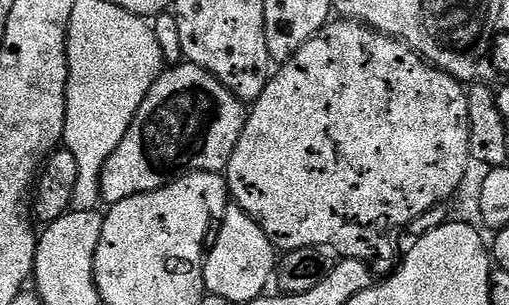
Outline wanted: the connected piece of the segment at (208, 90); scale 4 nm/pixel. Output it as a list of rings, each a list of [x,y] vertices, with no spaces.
[[[182,61],[162,70],[155,85],[151,85],[143,105],[139,105],[139,113],[135,113],[135,121],[131,121],[127,137],[119,141],[119,149],[115,149],[103,165],[101,203],[112,205],[127,201],[127,197],[151,193],[191,173],[224,172],[231,161],[231,153],[235,153],[235,145],[239,145],[246,114],[247,107],[242,99],[235,97],[235,93],[228,91],[216,77],[194,63]]]

